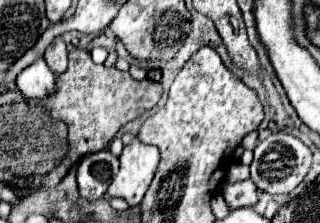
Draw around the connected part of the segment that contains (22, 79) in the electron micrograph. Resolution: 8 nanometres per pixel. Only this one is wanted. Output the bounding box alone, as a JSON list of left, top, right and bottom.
[17,59,57,99]

